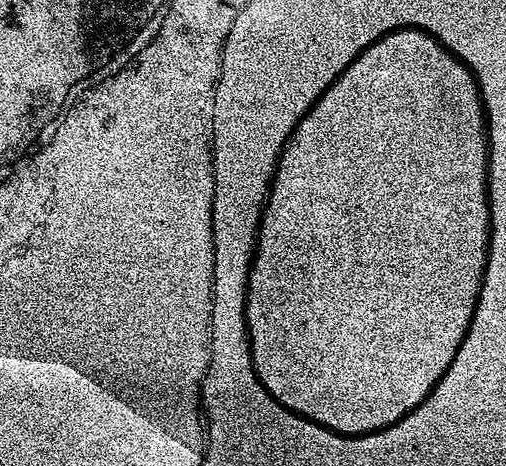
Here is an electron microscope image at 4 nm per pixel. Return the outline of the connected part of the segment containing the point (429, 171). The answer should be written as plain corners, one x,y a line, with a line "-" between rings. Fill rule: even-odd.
406,28
403,30
393,30
377,42
371,43
370,46
344,72
336,78
328,88
323,92
323,96
319,96
316,104
309,109
309,113
303,116
303,120
293,130
293,135
289,138
283,149
281,149
281,158
277,161
277,171
273,174
273,184
269,187
269,197
265,203
265,213
261,215
261,227
265,229
265,234
273,234
273,258
269,258
269,298
273,298
273,302
265,302
261,298
261,302
253,302
253,322
247,322
249,328
249,343
252,348
252,362
256,370
256,374
260,378
260,382
264,384
275,400
279,404
283,404
283,408
287,408
287,412
295,414
295,416
309,416
311,420
317,420
317,424
325,424
327,428
339,430
339,432
347,432
347,434
357,434
357,430
367,430
373,426
381,426
381,424
397,424
401,416
416,412
424,406
429,399
432,398
432,390
438,380
441,379
446,365
452,359
453,350
461,340
461,334
465,328
473,330
473,322
476,322
477,308
479,308
479,284
487,272
487,248
489,248
489,144
487,141
487,123
485,120
485,107
481,104
481,93
477,87
477,79
473,73
469,71
455,57
450,50
446,50
437,39
429,34
424,34
422,30
-
301,234
301,246
297,246
295,236
-
287,310
301,310
301,362
295,364
293,358
293,349
291,342
287,342
287,335
282,314
-
301,366
301,370
305,370
305,384
303,386
291,386
291,370
293,374
297,372
295,368

